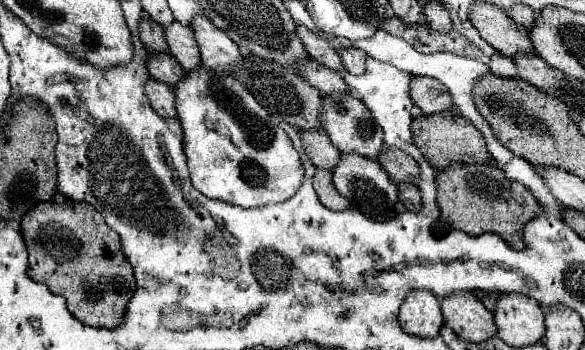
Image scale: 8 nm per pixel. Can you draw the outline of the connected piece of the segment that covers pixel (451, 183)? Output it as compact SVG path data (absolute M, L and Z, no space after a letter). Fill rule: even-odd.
M491 163L487 165L451 165L437 175L437 203L441 217L455 229L469 235L495 233L513 249L523 249L523 227L543 213L543 207L531 195L531 191L511 181L503 171Z

